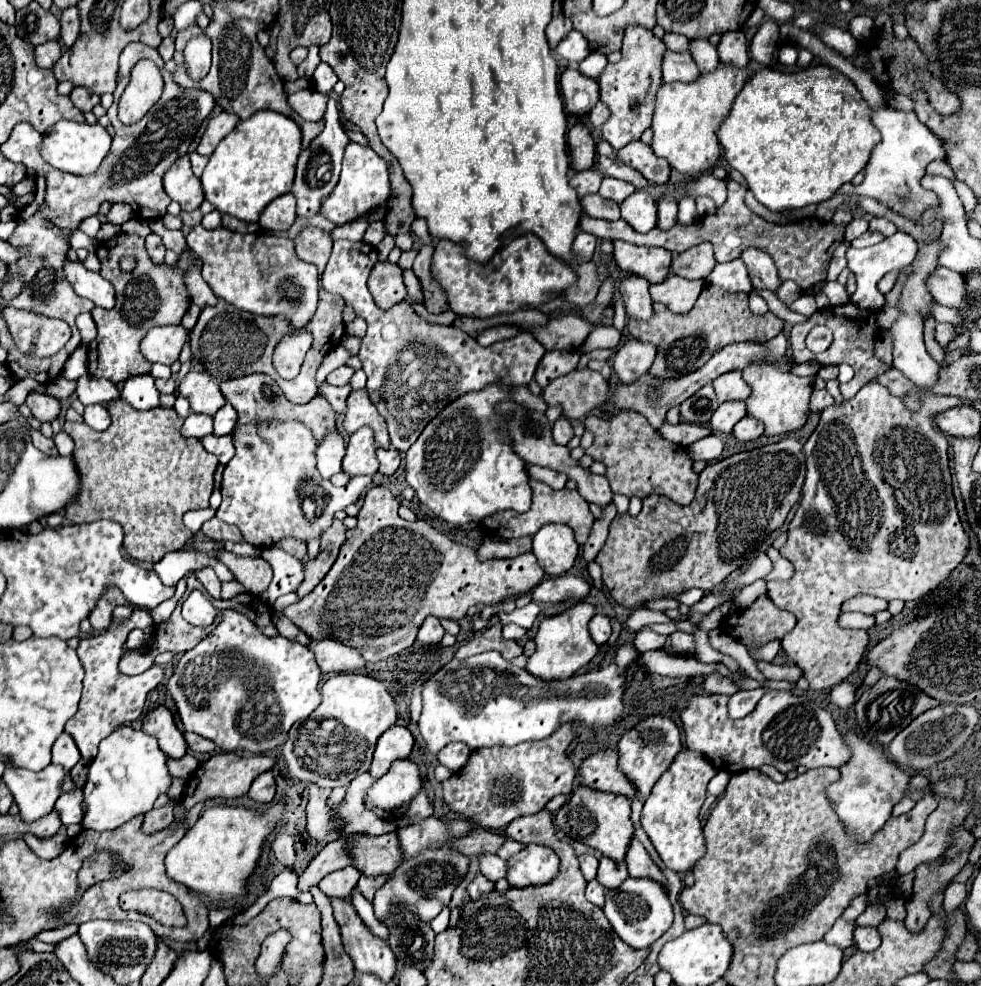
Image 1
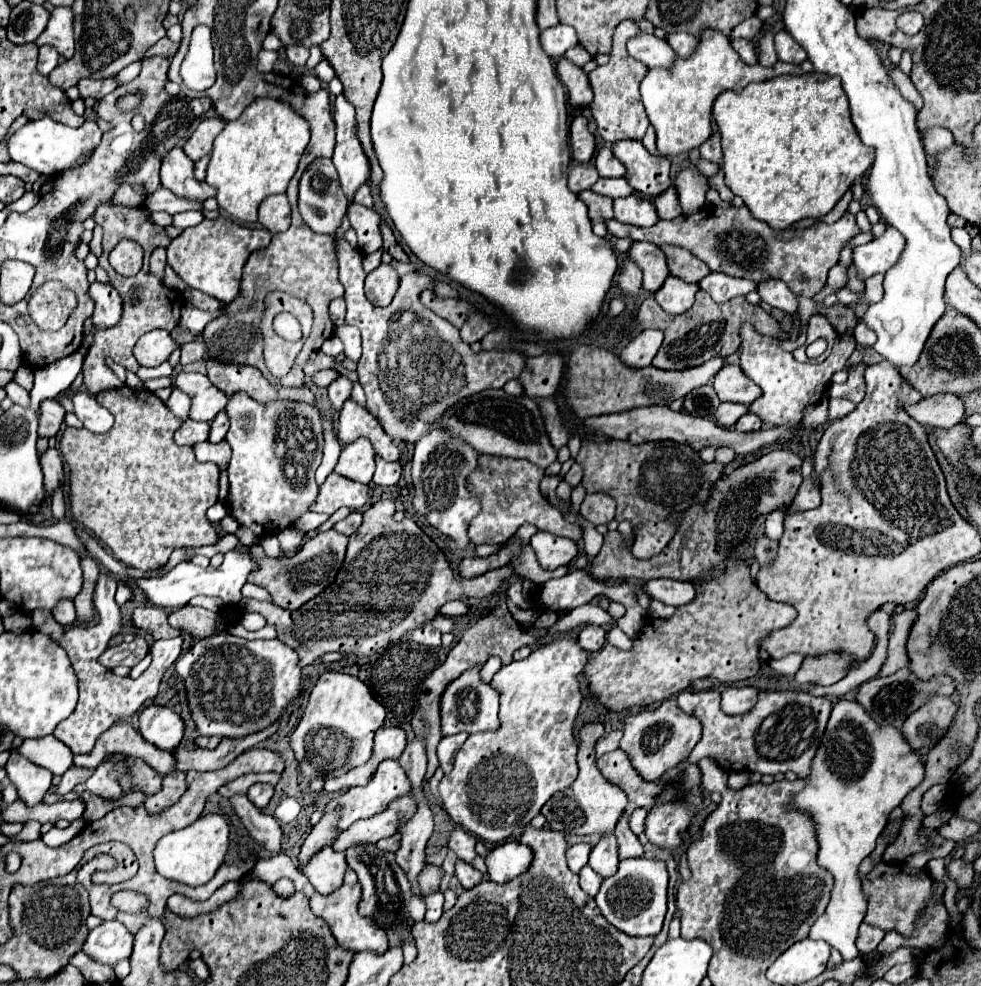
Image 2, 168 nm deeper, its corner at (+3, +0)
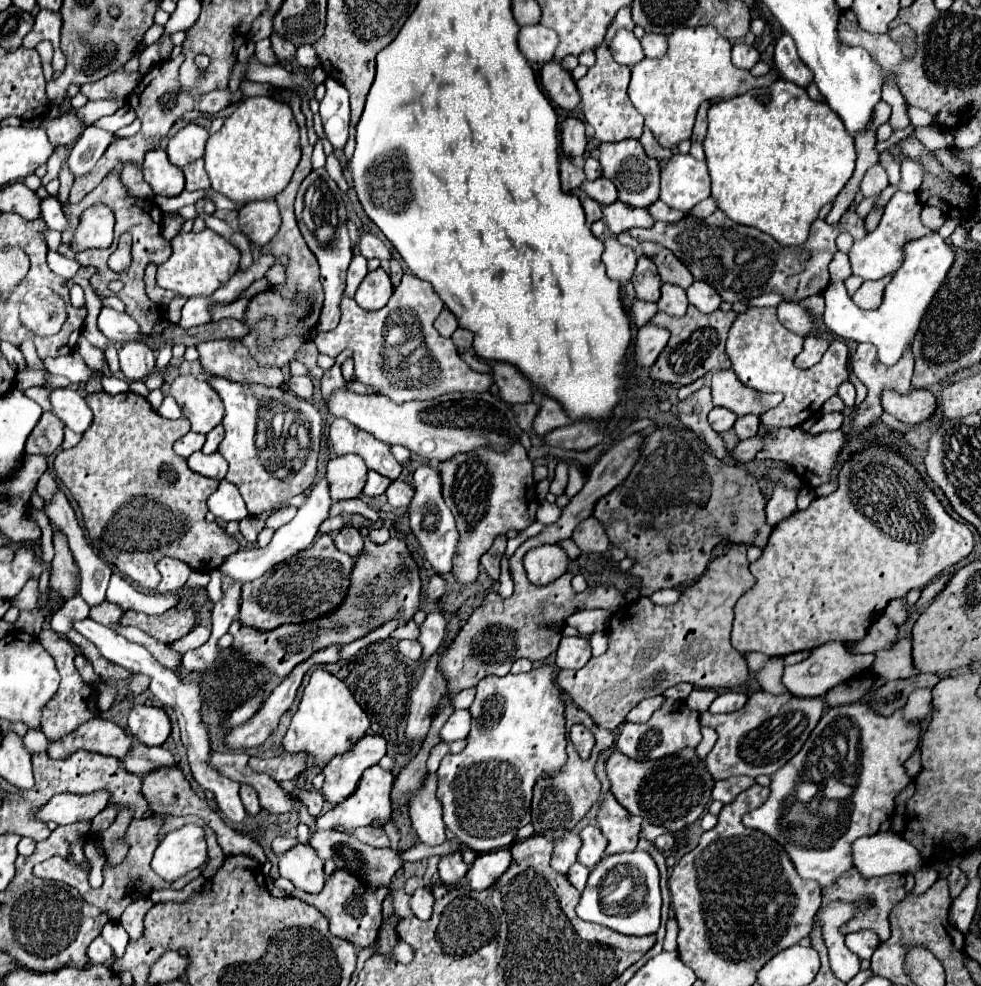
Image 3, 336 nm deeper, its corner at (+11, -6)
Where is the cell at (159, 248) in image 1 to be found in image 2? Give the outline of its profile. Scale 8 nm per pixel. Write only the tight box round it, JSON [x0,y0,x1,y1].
[150,248,166,280]

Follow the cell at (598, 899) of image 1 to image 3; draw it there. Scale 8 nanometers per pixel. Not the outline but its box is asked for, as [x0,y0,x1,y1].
[568,862,588,892]

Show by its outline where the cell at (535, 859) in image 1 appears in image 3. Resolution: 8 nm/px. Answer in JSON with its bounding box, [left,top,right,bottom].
[466,848,512,890]

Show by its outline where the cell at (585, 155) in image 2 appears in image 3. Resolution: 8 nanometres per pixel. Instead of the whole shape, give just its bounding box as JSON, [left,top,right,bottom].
[562,118,586,158]

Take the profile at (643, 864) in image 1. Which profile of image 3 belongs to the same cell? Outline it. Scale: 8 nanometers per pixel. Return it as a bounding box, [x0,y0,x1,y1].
[598,792,642,854]

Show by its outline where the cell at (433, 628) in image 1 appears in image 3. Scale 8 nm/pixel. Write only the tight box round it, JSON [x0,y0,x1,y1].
[398,640,422,660]

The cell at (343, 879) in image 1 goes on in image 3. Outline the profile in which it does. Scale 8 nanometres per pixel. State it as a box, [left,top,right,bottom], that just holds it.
[280,844,324,894]

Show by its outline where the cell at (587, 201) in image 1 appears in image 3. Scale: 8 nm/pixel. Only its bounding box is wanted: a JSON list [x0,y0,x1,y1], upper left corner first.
[574,188,602,224]

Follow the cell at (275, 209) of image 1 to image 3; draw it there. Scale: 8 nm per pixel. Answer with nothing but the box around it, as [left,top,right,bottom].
[238,200,280,246]

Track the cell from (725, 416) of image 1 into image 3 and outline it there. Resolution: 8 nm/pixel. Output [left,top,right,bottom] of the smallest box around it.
[708,408,738,434]

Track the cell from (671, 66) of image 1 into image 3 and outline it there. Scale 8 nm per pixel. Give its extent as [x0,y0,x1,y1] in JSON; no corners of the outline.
[610,30,644,66]

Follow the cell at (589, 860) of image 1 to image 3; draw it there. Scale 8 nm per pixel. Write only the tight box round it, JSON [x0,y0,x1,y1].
[552,834,582,874]

